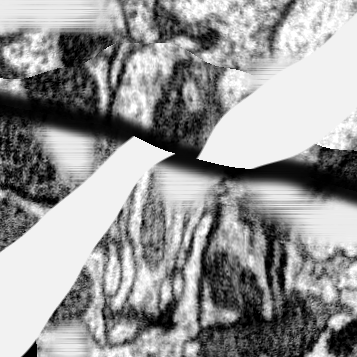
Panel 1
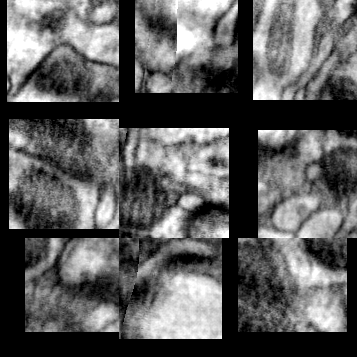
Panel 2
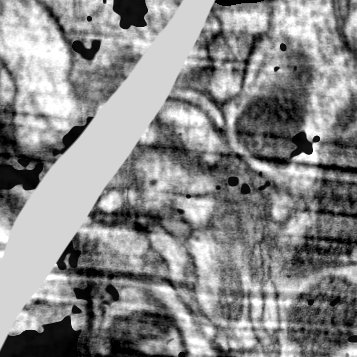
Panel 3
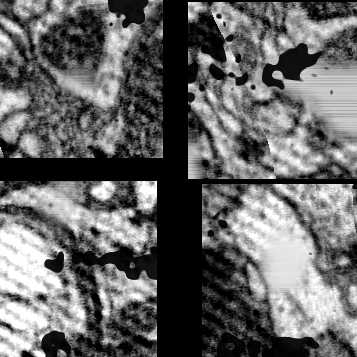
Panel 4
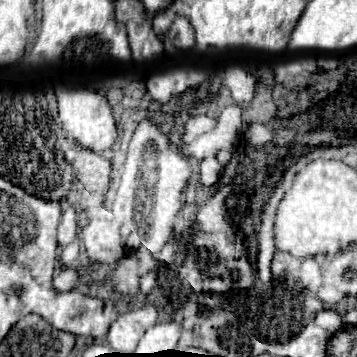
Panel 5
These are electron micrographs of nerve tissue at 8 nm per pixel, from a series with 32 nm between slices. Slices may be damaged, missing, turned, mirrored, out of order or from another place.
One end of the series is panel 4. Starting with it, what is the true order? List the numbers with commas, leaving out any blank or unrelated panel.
4, 3, 1, 2, 5

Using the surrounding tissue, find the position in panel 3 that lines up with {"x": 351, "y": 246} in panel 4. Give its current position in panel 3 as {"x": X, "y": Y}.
{"x": 107, "y": 60}

